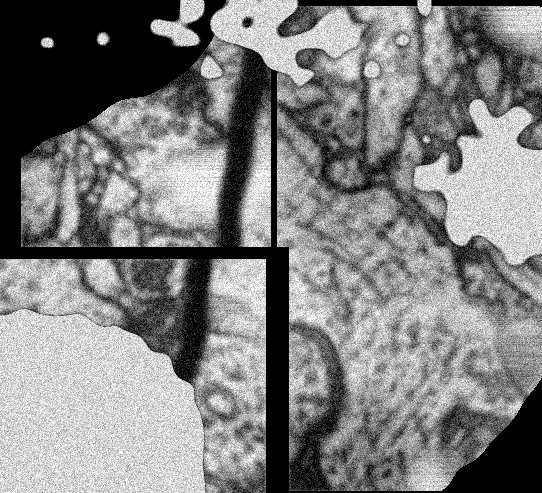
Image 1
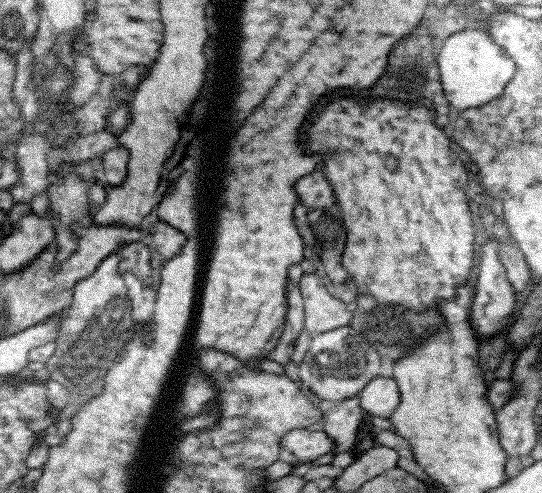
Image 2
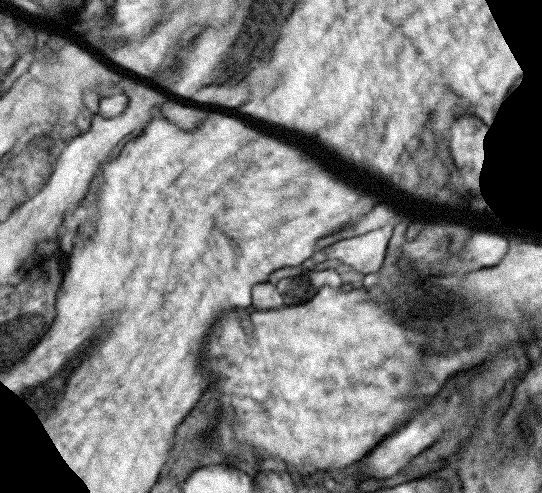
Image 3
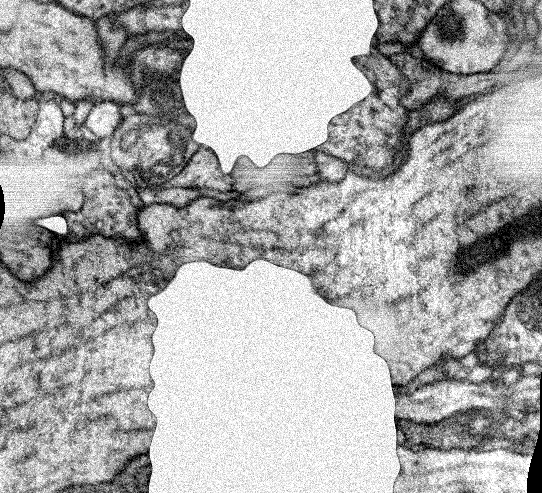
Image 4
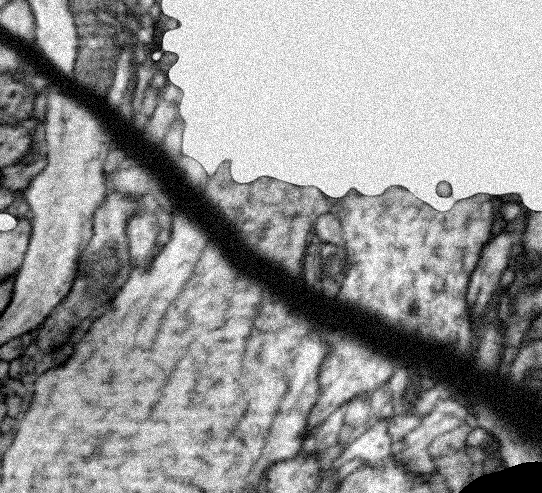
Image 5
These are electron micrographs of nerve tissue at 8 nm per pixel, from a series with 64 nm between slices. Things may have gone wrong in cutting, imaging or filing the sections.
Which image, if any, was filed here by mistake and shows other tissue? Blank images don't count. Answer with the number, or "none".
none

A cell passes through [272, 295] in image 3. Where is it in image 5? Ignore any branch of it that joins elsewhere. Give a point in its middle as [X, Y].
[329, 227]

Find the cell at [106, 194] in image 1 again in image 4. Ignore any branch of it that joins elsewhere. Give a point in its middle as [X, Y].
[72, 198]

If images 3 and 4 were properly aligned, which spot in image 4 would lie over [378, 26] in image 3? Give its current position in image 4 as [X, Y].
[56, 390]

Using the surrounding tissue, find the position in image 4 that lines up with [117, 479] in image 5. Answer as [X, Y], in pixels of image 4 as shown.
[22, 399]

